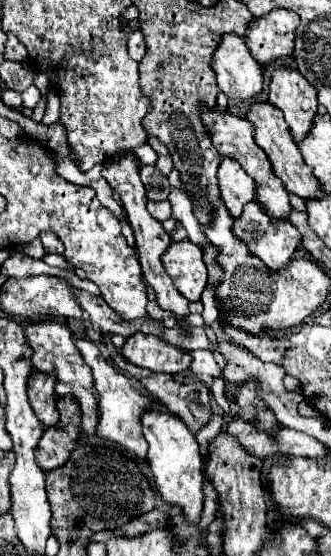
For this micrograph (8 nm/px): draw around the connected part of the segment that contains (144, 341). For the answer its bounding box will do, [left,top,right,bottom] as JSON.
[121,334,191,374]

